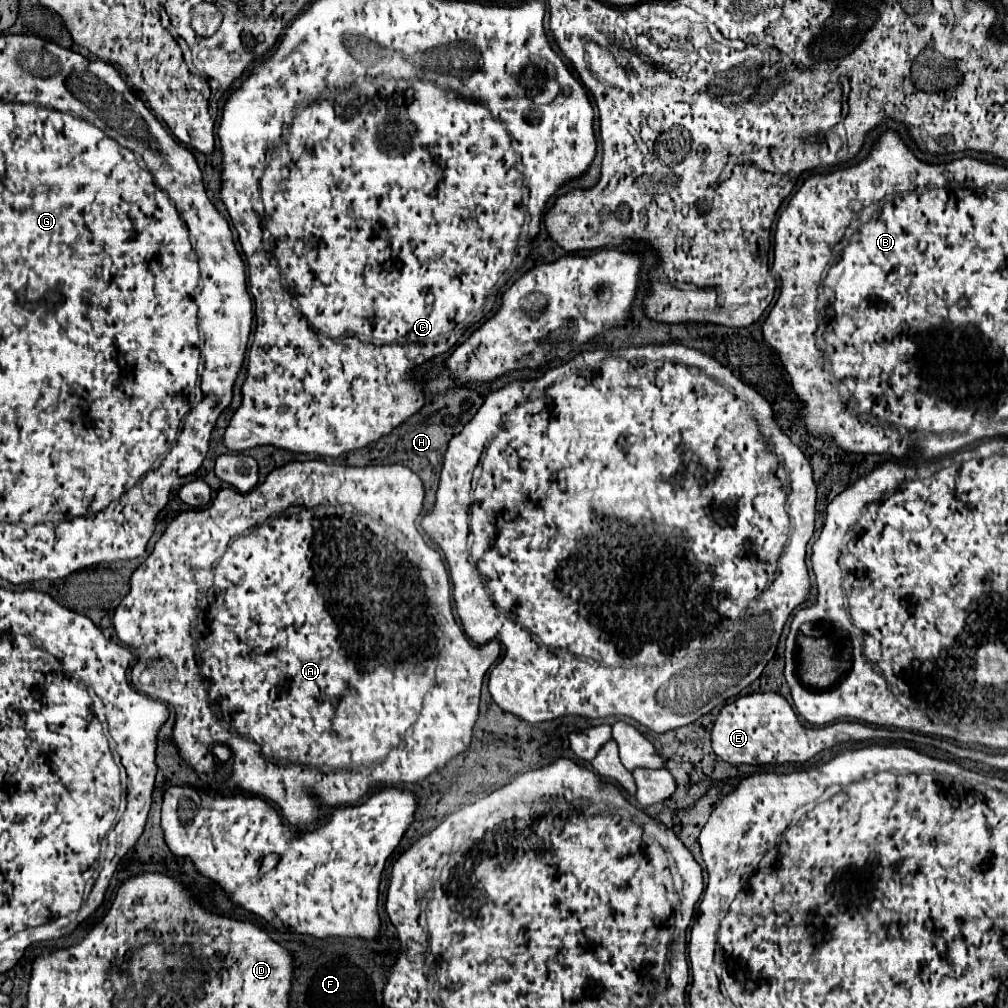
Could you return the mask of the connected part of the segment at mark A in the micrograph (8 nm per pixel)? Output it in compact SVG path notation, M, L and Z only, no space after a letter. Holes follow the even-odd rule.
M315 459L304 463L290 461L270 471L266 481L248 493L222 489L210 507L182 511L168 523L148 559L132 573L130 591L116 607L112 621L118 639L138 653L130 673L132 685L140 693L174 707L176 721L172 727L172 743L184 763L188 763L196 773L216 773L218 765L212 755L214 745L222 743L230 747L230 785L242 793L276 803L290 825L306 827L338 805L360 801L372 785L388 787L424 781L470 747L478 719L482 681L488 667L500 655L500 643L470 643L462 627L452 617L450 579L442 555L432 547L432 543L428 543L424 533L416 529L422 509L422 479L406 465L348 467ZM210 587L212 603L204 605L204 599L210 595Z

